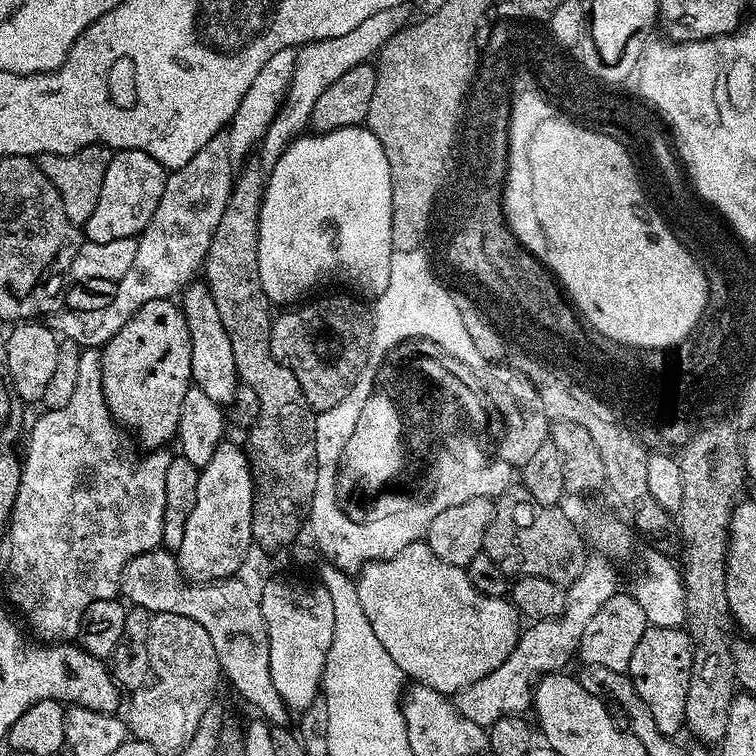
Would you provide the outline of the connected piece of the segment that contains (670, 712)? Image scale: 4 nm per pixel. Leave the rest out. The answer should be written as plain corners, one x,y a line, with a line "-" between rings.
648,627
638,638
638,646
634,646
634,654
630,654
628,677
632,679
634,690
638,690
638,698
646,702
646,710
650,710
650,718
654,718
658,730
662,734
676,738
681,728
685,727
686,690
690,690
690,674
692,673
692,640
683,627
657,628

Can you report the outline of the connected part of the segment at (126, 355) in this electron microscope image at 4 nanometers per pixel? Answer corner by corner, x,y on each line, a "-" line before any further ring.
175,299
146,302
114,338
105,344
100,357
102,366
102,390
106,406
121,428
134,437
135,443
144,450
160,450
169,439
175,437
182,414
182,398
186,398
192,371
190,370
190,330
186,326
184,309

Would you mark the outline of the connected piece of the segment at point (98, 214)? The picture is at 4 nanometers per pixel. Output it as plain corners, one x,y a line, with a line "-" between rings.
121,148
106,166
106,179
102,182
102,195
94,214
82,226
88,240
94,242
115,242
118,238
139,237
144,228
154,218
158,202
162,198
166,170
150,154
142,150

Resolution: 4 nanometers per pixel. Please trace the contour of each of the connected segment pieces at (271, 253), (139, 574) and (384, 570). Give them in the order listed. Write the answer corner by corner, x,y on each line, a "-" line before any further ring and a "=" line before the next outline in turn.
367,127
339,128
333,132
319,134
303,134
297,137
282,154
276,168
266,178
264,201
260,207
260,225
258,226
258,278
262,278
262,290
266,290
266,298
276,306
292,306
299,296
307,294
311,288
319,284
328,284
331,280
341,280
344,284
353,284
360,292
379,294
390,286
390,258
392,257
392,239
390,238
390,222
392,221
392,187
390,186
390,166
386,162
386,154
=
161,546
153,548
150,552
143,552
134,557
120,575
119,591
124,592
123,599
129,605
144,608
150,614
161,612
162,614
182,613
186,618
194,618
206,634
210,634
210,642
214,642
214,650
218,654
221,673
236,687
236,692
248,704
253,704
257,708
259,715
263,719
276,726
284,726
289,723
288,715
290,709
284,703
282,694
278,694
277,687
274,686
274,678
270,676
270,650
268,649
268,627
262,618
262,606
257,589
251,588
246,581
241,578
229,578
227,580
217,580
206,584
191,584
182,574
180,564
175,555
169,549
=
424,540
406,546
406,550
394,554
394,558
370,562
360,569
355,582
362,610
366,610
378,642
386,646
386,654
394,658
409,681
430,686
436,692
455,694
470,686
470,682
486,678
490,670
498,670
498,666
506,662
520,639
522,620
516,607
507,599
474,590
467,571
442,562

